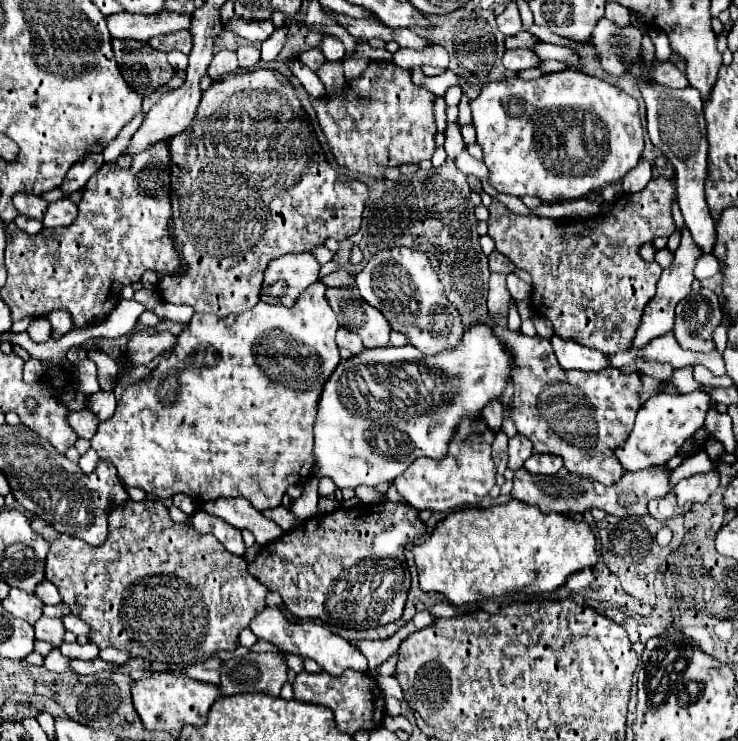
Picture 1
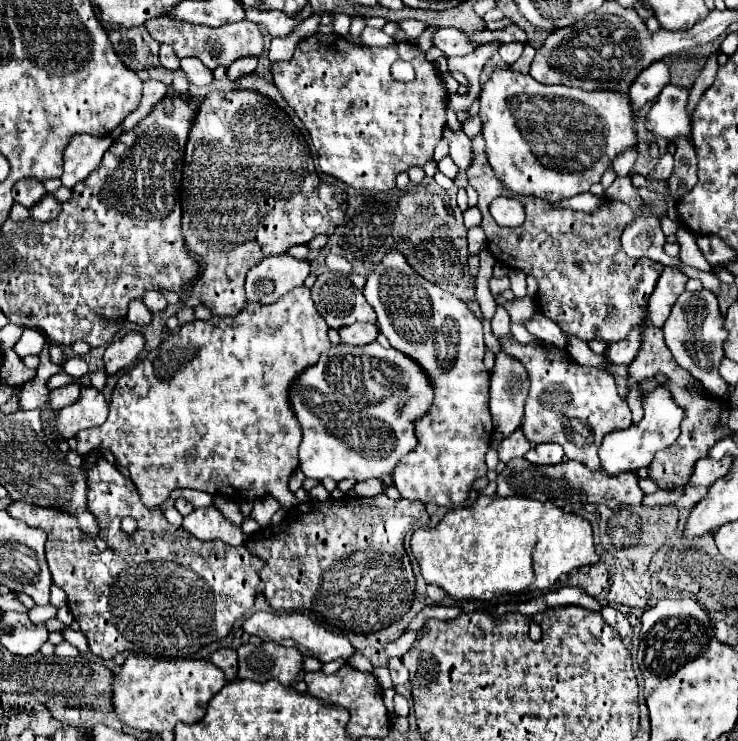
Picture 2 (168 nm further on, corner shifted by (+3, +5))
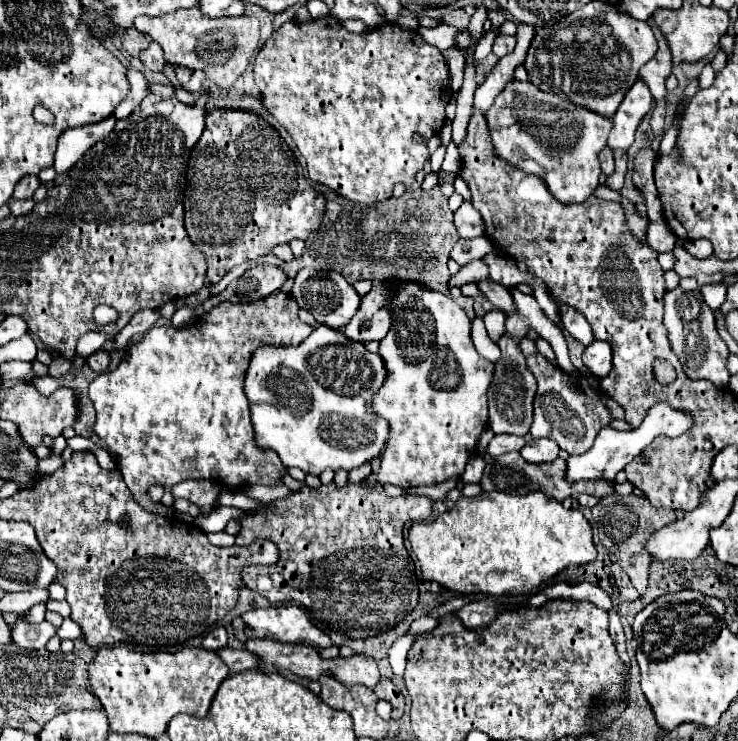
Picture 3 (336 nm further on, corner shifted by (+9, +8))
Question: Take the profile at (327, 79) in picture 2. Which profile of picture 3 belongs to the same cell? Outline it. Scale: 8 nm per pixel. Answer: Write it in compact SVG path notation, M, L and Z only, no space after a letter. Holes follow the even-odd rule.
M333 15L313 19L307 23L299 23L297 19L293 19L293 21L283 23L277 31L273 31L273 35L263 43L263 47L259 49L259 53L255 57L255 83L259 87L263 107L287 129L287 133L295 141L299 153L305 157L309 179L333 189L335 193L339 193L345 199L349 199L353 203L361 203L361 205L373 205L373 203L385 201L391 197L393 185L397 185L397 183L411 185L415 181L417 171L421 171L429 159L427 141L441 131L441 127L445 123L445 105L453 97L451 87L449 87L449 67L447 67L441 51L437 47L429 45L427 41L423 41L423 37L417 31L413 35L409 31L403 31L399 25L387 23L387 25L379 25L375 29L371 29L369 33L349 33L341 25L341 21L337 21ZM415 135L419 135L421 141L417 141Z

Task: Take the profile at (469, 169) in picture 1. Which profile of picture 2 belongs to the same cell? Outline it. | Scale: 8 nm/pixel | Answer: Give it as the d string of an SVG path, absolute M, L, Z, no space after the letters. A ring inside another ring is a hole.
M445 156L445 158L439 162L439 170L441 170L445 176L455 178L455 176L457 176L457 172L459 172L459 166L453 162L453 158L451 158L451 156Z

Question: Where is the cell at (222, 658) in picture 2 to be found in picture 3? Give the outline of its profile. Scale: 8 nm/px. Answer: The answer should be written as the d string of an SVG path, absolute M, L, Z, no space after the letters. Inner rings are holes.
M225 647L225 649L219 649L217 655L223 657L223 661L231 669L231 673L241 673L245 669L257 669L257 665L259 665L259 657L255 653L249 653L247 649L237 651L237 649Z

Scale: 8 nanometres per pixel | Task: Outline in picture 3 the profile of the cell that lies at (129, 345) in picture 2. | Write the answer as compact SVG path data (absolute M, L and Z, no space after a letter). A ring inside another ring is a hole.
M101 349L101 351L95 351L93 355L89 355L85 361L87 361L87 365L91 367L91 371L95 371L95 373L103 373L103 371L107 371L111 357L109 357L107 351Z

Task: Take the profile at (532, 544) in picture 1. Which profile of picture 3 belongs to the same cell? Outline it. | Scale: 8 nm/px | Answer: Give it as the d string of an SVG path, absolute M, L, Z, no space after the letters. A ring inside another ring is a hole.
M497 491L481 493L477 497L459 497L455 507L439 515L435 521L413 523L409 529L409 541L419 559L423 577L463 595L485 593L501 597L539 591L559 571L567 569L569 565L593 563L597 555L591 525L583 513L577 509L565 509L543 491L533 491L529 495L509 495Z

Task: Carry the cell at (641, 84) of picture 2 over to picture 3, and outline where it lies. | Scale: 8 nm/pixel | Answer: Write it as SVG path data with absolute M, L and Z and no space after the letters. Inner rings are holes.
M637 81L621 101L617 113L611 117L613 129L609 133L611 149L629 149L641 119L651 111L653 97L643 81Z

